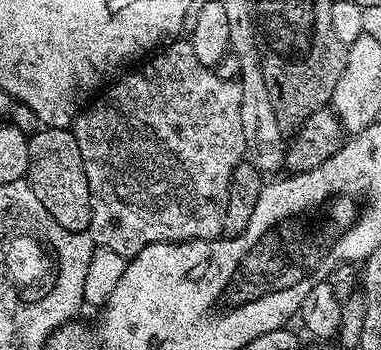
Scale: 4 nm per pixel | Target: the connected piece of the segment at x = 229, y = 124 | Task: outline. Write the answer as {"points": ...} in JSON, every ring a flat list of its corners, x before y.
{"points":[[178,38,174,42,178,48,174,48,174,52,170,52,170,56,166,56,166,60,158,60,158,64,154,64,154,68,150,68,150,72,154,72,154,88,150,88,150,104,146,104,146,72,134,70,131,71,131,76,123,75,113,81,93,103,79,112,72,125,76,143,80,145,80,158,84,158,84,174,88,178,90,205,92,206,92,218,88,229,90,237,94,239,97,247,115,251,116,254,125,258,132,258,140,250,147,248,149,244,177,244,184,240,219,239,223,235,226,203,230,197,230,179,236,166,243,163,244,157,247,155,244,133,240,124,240,84,218,77,217,80,210,80,210,96,186,96,186,46,189,44,189,39]]}

